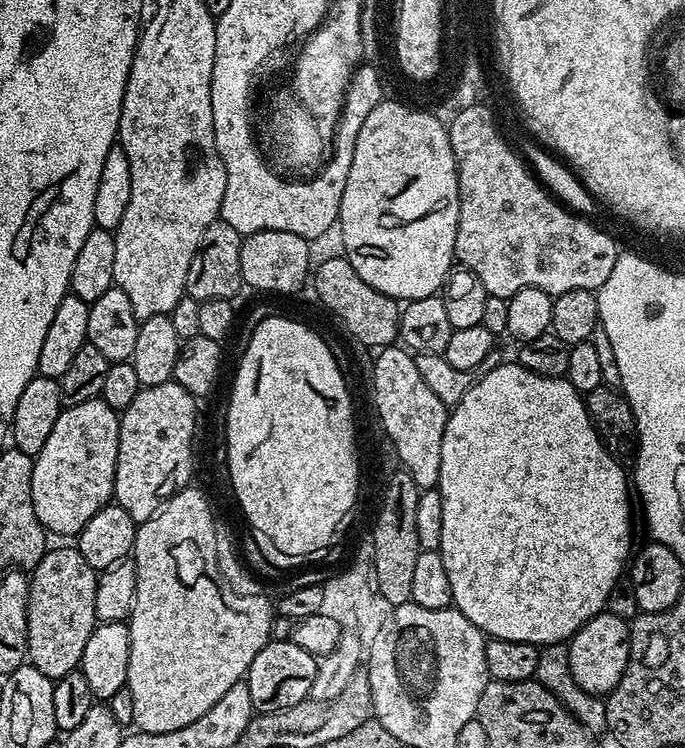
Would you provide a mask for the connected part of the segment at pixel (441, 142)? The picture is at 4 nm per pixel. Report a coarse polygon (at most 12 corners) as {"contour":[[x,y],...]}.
{"contour":[[381,100],[358,130],[338,233],[397,302],[454,268],[445,121]]}

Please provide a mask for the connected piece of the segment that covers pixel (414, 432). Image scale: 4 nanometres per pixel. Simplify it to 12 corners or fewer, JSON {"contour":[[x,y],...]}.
{"contour":[[403,346],[375,353],[370,383],[400,468],[436,488],[450,411]]}

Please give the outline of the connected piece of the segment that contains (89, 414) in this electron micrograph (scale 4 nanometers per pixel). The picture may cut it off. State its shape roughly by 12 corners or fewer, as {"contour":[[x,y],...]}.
{"contour":[[61,407],[34,514],[75,537],[113,499],[119,415]]}

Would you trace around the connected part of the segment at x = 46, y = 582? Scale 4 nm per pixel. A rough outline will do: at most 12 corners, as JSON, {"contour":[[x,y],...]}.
{"contour":[[74,546],[28,581],[28,659],[58,681],[97,626],[97,569]]}

